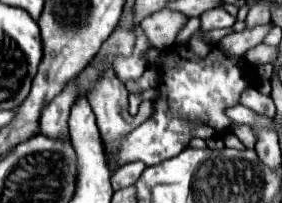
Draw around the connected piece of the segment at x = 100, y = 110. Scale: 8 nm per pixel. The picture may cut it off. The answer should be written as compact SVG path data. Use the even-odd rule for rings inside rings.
M107 74L99 86L95 86L95 94L91 94L91 108L97 116L97 126L101 130L101 138L111 162L121 148L121 140L131 134L139 124L151 118L155 106L143 101L136 115L131 116L127 110L127 88L119 82L115 74ZM145 108L145 116L144 116Z

